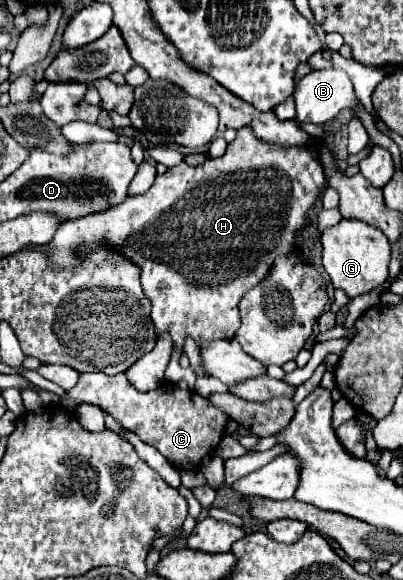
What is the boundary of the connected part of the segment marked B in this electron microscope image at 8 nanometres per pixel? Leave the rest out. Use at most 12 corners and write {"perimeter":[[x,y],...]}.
{"perimeter":[[344,71],[304,75],[294,89],[298,123],[328,123],[358,101]]}

